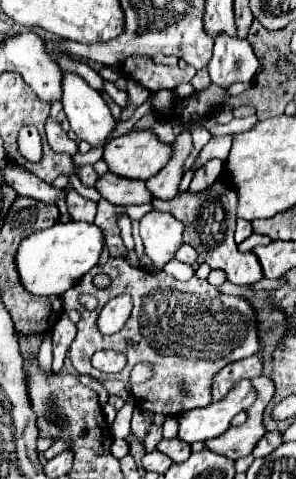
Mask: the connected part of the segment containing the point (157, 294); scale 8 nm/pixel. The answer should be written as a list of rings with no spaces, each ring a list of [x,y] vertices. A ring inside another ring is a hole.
[[[110,258],[104,266],[96,266],[94,270],[84,274],[76,288],[70,288],[62,296],[62,304],[66,310],[80,312],[80,322],[76,324],[78,334],[70,346],[70,360],[80,374],[90,374],[100,380],[128,382],[130,370],[136,362],[150,362],[154,366],[156,372],[154,378],[148,380],[148,384],[132,386],[138,408],[148,412],[176,416],[192,408],[208,406],[212,402],[212,376],[220,372],[226,364],[248,358],[258,350],[256,314],[246,300],[220,294],[212,284],[208,284],[208,280],[200,280],[196,276],[188,282],[180,282],[166,272],[150,274],[142,268],[132,268],[126,258]],[[98,272],[104,272],[112,278],[106,294],[100,294],[100,288],[92,284],[92,278]],[[80,294],[94,294],[100,302],[100,308],[118,294],[130,294],[132,314],[120,332],[104,336],[96,328],[96,314],[100,312],[100,308],[96,308],[94,312],[80,308]],[[96,350],[116,350],[126,354],[126,368],[120,374],[98,372],[90,364],[90,358]]]

